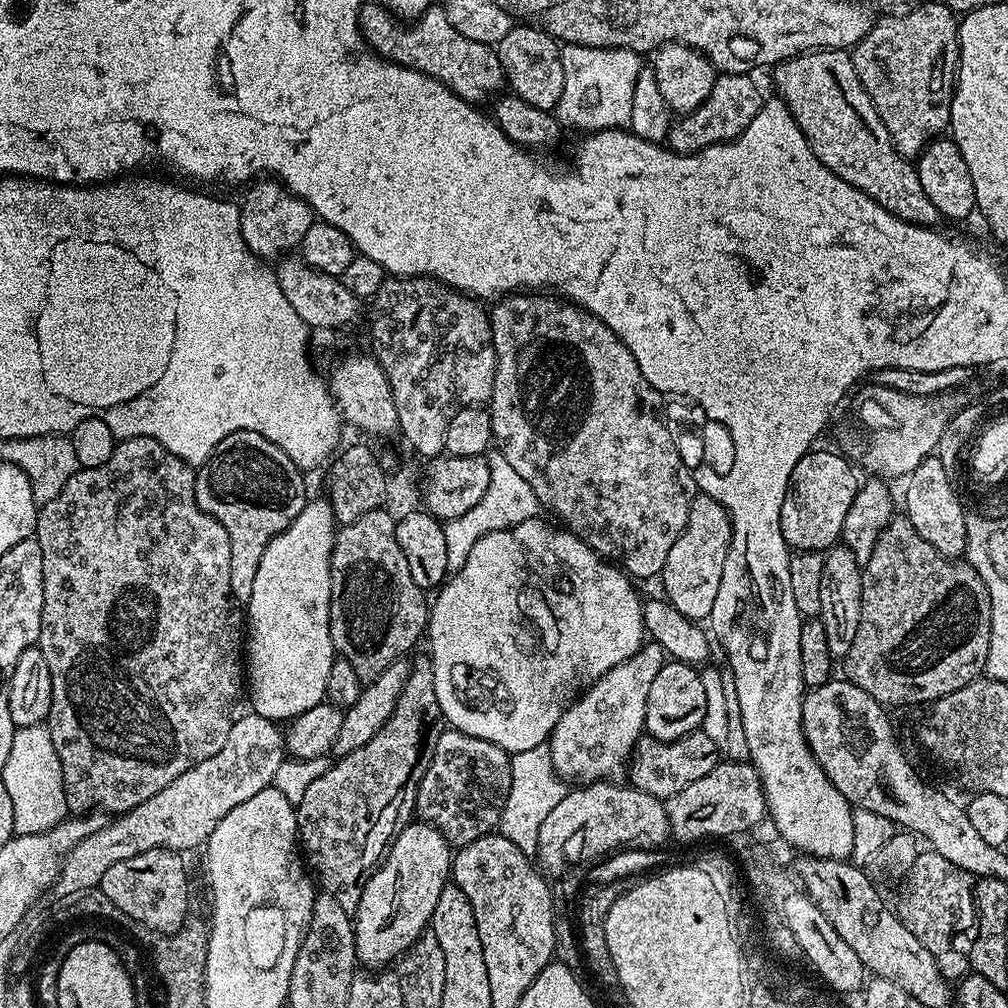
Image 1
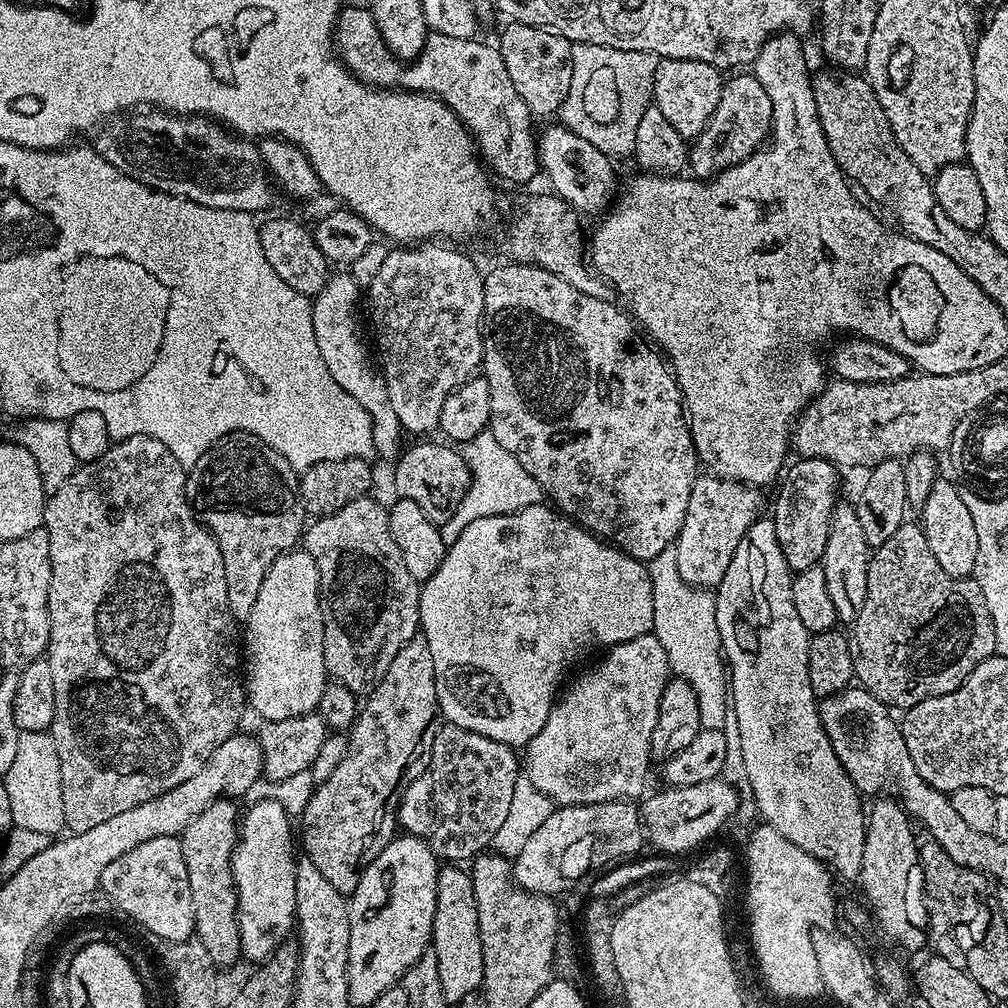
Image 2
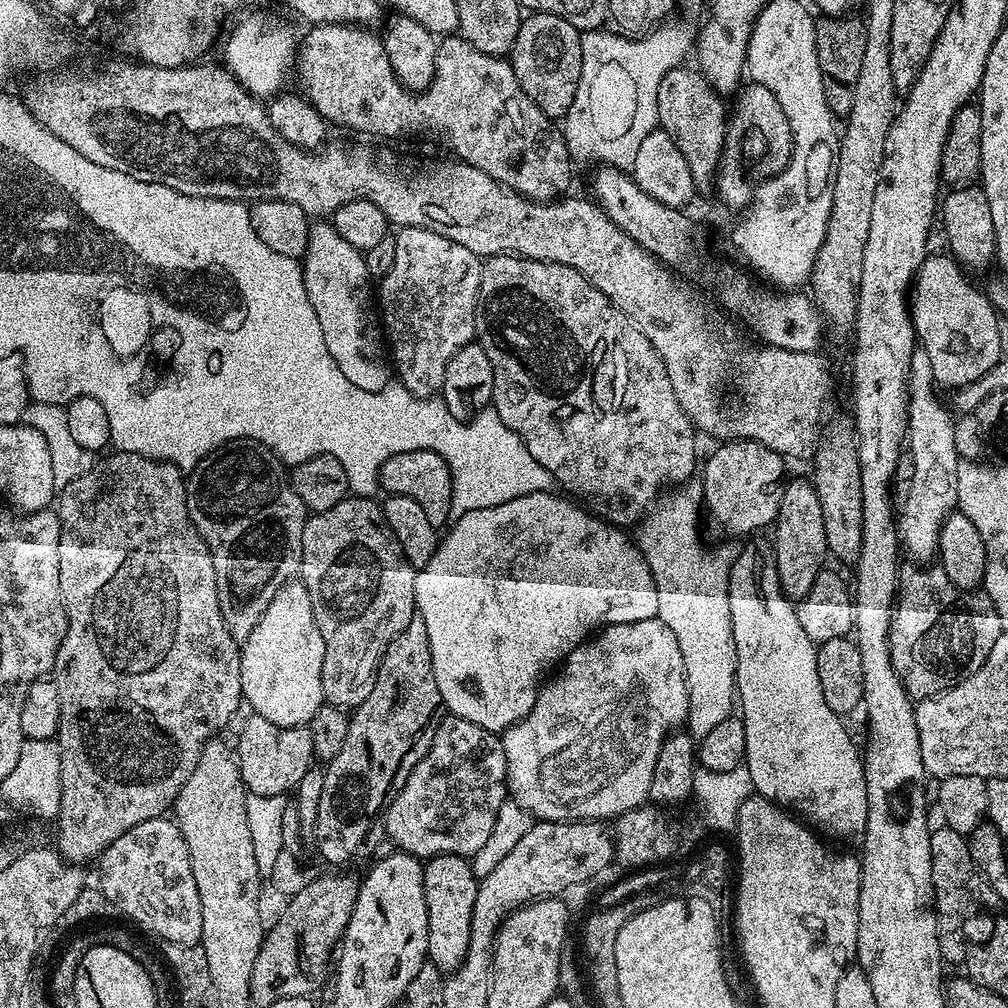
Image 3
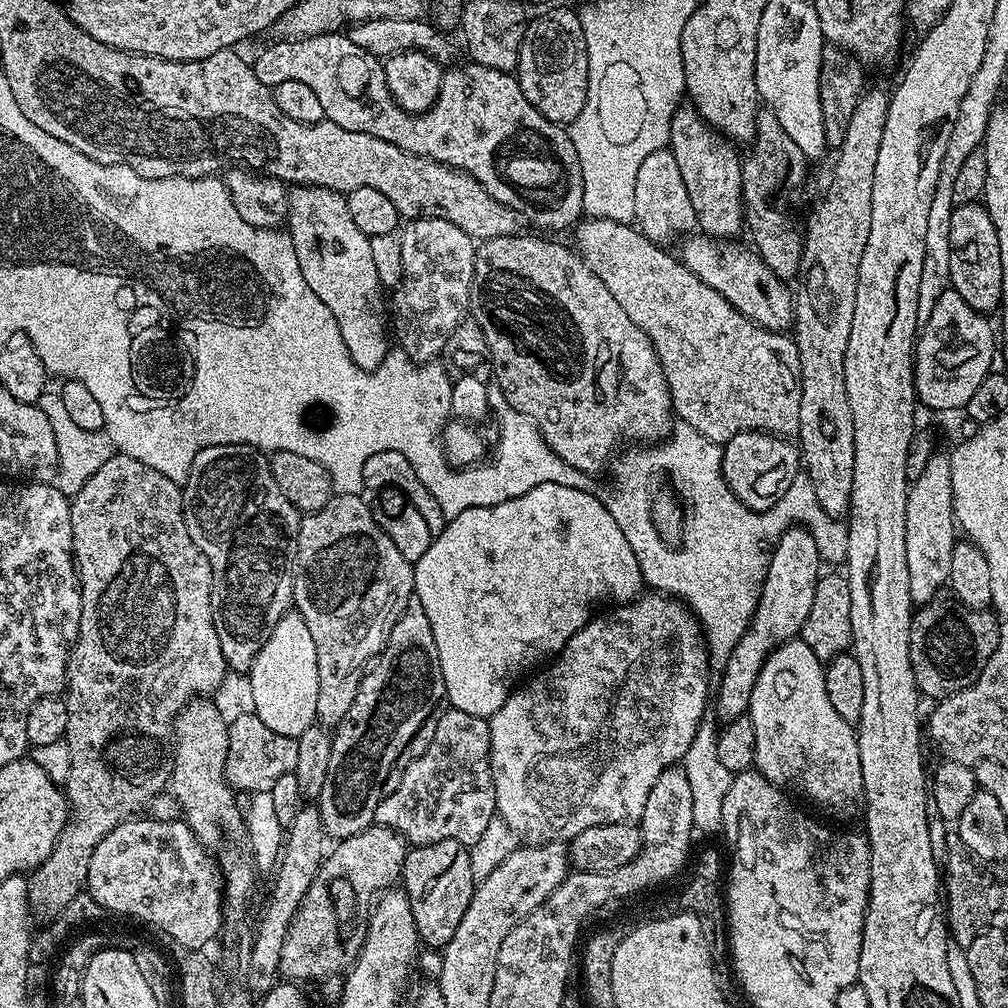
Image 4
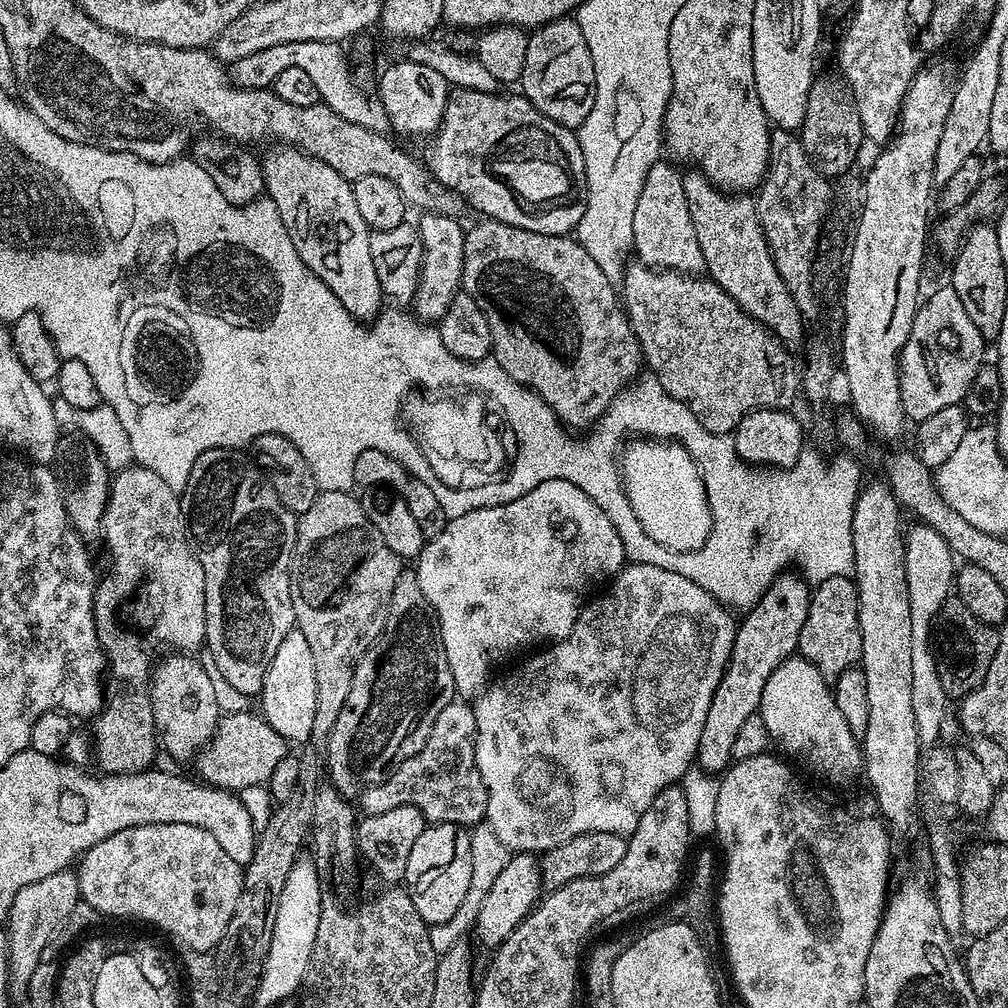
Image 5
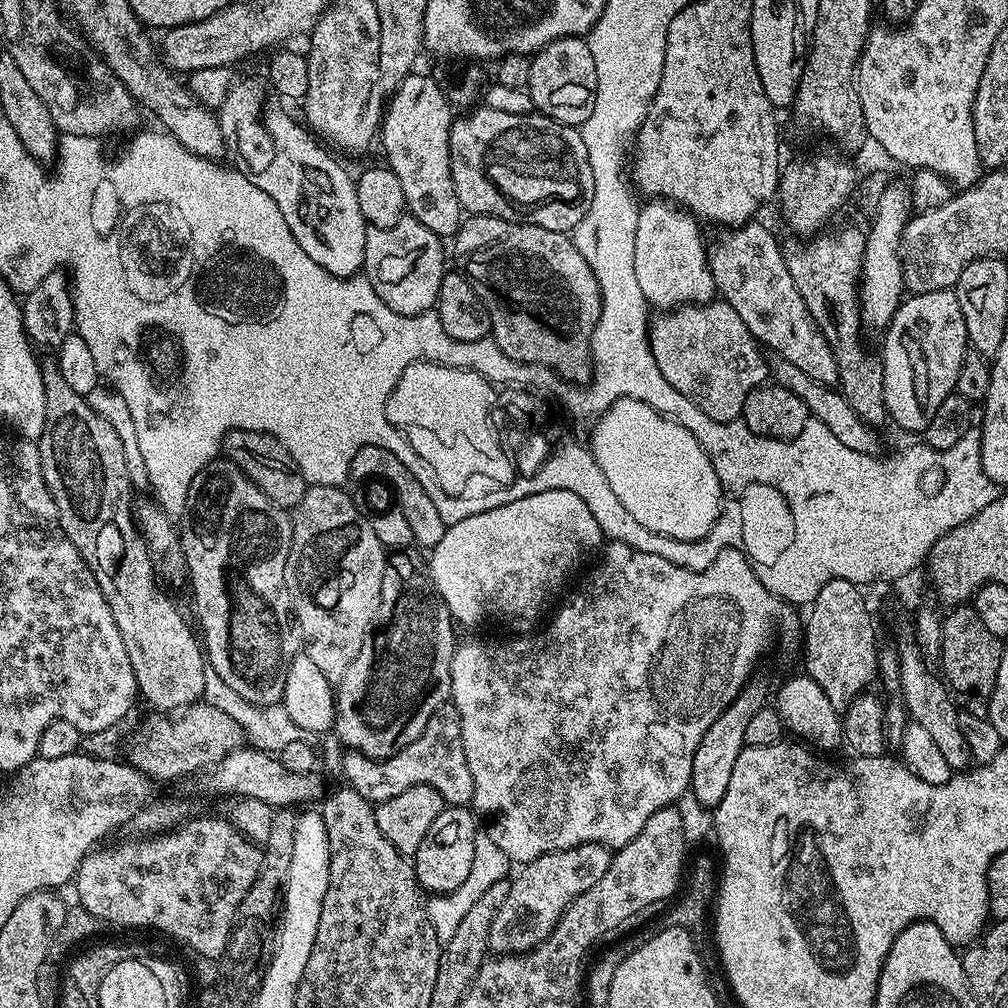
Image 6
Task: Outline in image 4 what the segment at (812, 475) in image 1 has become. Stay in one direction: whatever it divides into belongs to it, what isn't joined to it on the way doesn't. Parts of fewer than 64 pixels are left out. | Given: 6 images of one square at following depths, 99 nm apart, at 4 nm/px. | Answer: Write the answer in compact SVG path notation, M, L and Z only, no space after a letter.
M793 526L787 528L770 549L768 570L764 574L764 585L760 591L760 600L752 615L748 629L738 638L738 646L730 654L719 673L720 685L714 688L715 715L721 721L733 720L747 713L750 694L754 694L754 682L771 652L788 640L800 635L802 626L810 614L810 605L814 602L814 590L822 575L822 561L818 546L807 528Z

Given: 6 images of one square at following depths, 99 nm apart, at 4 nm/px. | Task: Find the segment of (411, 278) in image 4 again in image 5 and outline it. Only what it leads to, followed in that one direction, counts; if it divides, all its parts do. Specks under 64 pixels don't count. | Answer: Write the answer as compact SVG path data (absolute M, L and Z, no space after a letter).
M429 212L421 217L418 227L424 257L420 267L420 285L412 296L410 308L418 320L439 322L456 293L462 288L466 228L459 224L456 216L444 216L441 212Z

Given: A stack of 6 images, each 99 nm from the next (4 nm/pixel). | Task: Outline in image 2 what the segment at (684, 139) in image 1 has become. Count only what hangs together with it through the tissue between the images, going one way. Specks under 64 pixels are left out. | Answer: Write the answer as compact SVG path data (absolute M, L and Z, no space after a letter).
M744 74L733 75L736 76L733 80L725 79L722 98L718 98L714 114L710 114L704 129L691 141L688 164L693 177L710 180L727 168L732 168L738 161L757 151L772 131L772 103L763 80L759 80L755 74L740 75Z

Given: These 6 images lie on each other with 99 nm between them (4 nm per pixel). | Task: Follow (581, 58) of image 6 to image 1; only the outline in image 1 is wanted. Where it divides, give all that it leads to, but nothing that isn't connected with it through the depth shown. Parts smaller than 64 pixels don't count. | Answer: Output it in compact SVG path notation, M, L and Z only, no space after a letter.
M514 26L510 30L510 34L506 34L506 38L499 40L494 47L504 71L507 87L515 95L530 102L530 106L543 112L552 112L562 98L564 71L560 57L561 45L556 37L549 36L543 27L535 27L520 28L520 26Z

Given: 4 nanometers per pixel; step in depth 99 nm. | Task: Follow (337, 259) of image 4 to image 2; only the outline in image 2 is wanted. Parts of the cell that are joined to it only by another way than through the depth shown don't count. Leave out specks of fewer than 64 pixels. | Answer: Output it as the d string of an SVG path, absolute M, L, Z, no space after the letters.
M350 274L329 275L322 290L312 300L314 342L318 342L318 354L322 354L326 370L330 370L330 378L334 378L334 382L338 382L338 386L342 386L342 390L346 390L346 394L350 394L350 398L354 398L354 402L358 402L358 406L362 406L370 414L372 438L378 449L378 456L380 452L382 459L392 462L402 451L402 429L398 414L394 414L394 410L390 408L386 382L374 363L369 341L368 344L364 341L359 316L362 316L361 285L356 284Z

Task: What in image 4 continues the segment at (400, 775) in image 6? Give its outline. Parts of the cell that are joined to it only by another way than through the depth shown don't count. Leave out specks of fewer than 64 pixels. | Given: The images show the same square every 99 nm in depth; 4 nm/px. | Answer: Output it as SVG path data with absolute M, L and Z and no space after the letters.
M445 707L439 713L430 746L406 766L398 790L381 800L376 808L375 823L383 828L393 828L412 846L443 840L456 840L465 846L478 842L487 824L497 815L491 749L485 717Z

